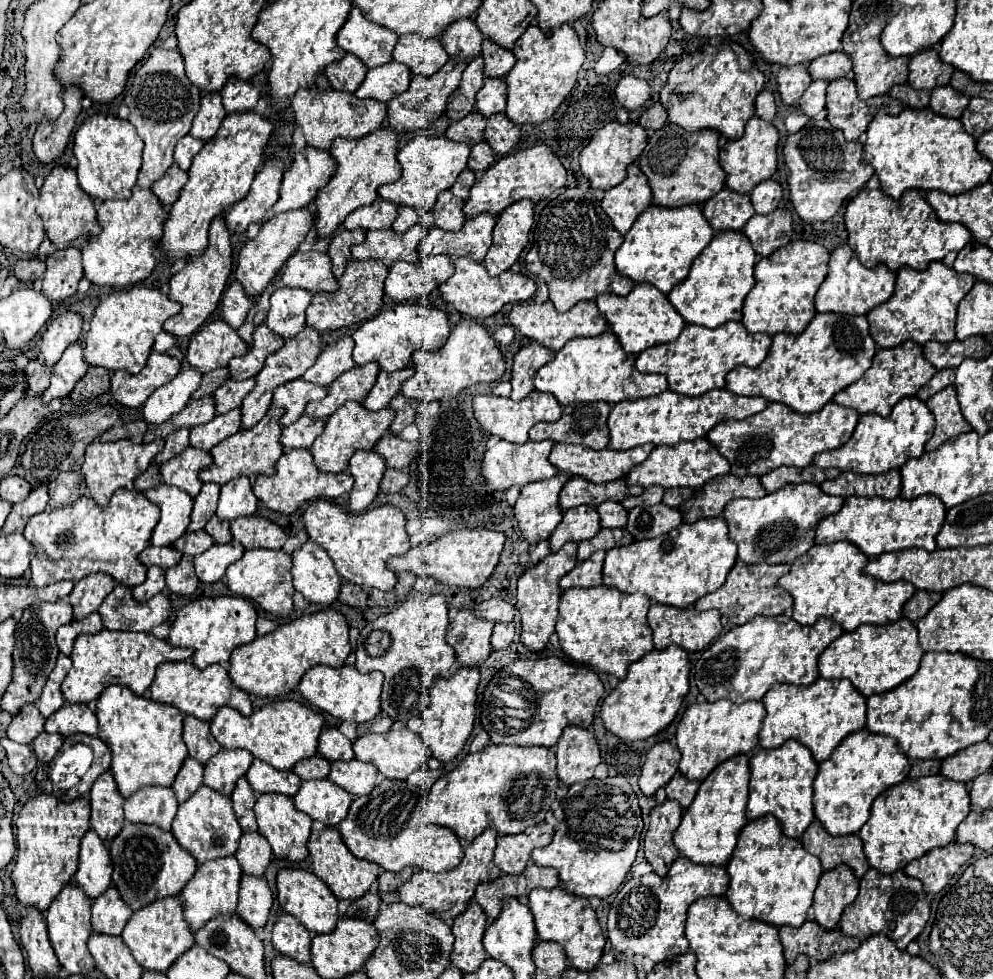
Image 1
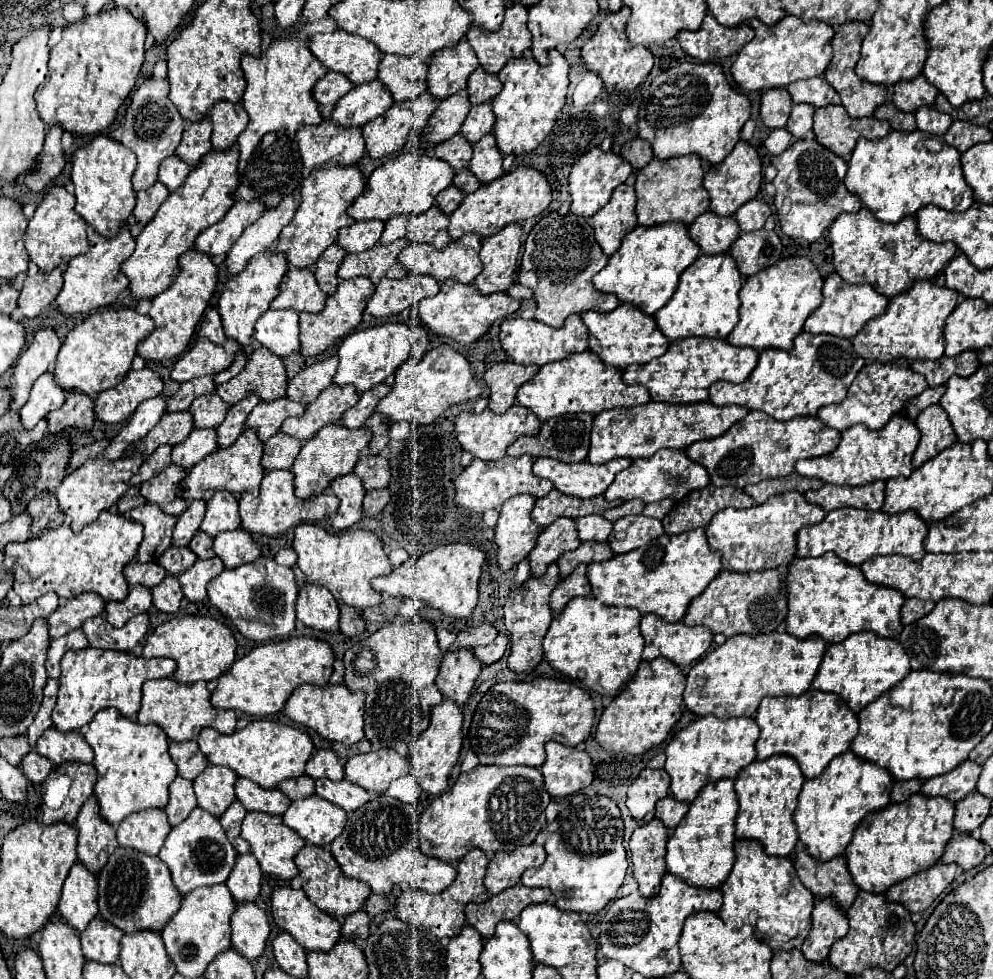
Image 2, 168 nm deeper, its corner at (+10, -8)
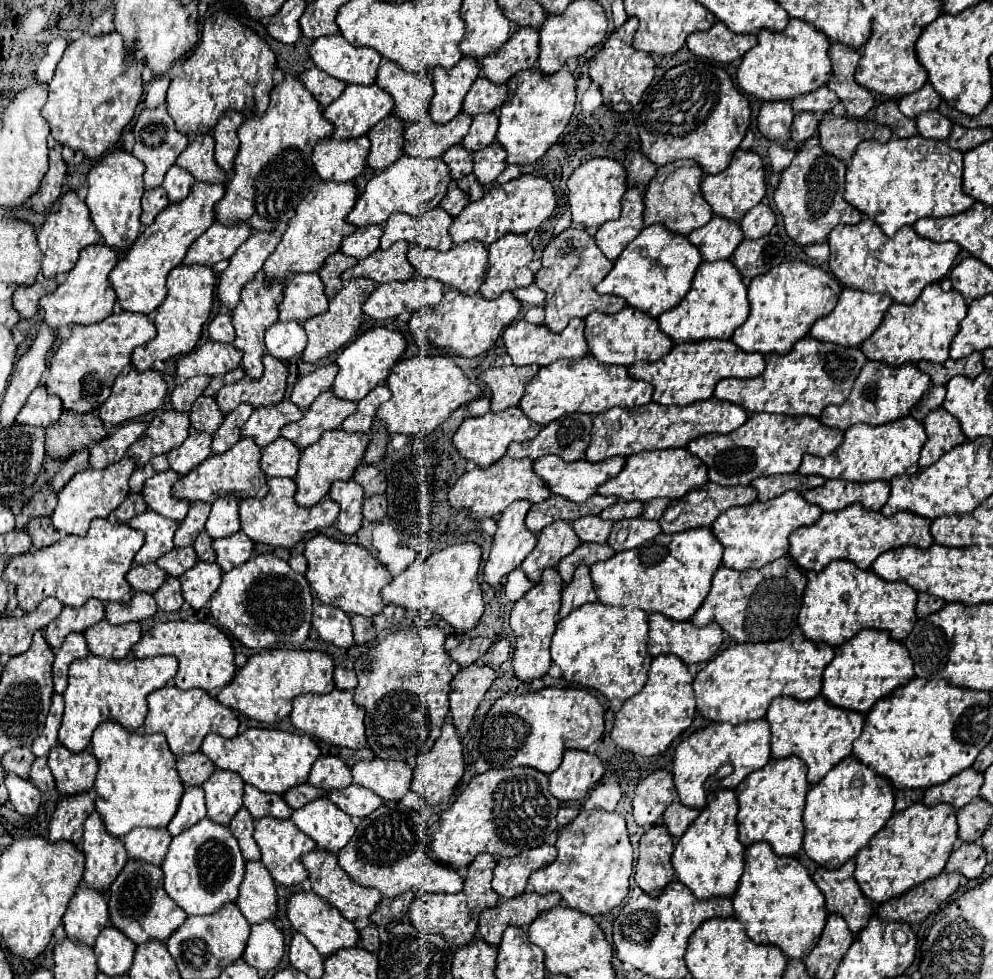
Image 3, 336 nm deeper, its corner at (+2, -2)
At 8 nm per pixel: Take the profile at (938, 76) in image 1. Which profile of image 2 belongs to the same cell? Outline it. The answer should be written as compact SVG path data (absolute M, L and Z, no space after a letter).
M920 74L912 80L900 80L894 86L892 100L898 106L898 110L914 112L924 104L932 104L936 94L938 94L938 90Z

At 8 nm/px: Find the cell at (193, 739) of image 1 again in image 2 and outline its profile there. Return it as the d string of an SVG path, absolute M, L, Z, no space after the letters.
M196 740L170 742L170 756L178 766L178 774L188 780L194 780L208 766L208 760L200 752Z

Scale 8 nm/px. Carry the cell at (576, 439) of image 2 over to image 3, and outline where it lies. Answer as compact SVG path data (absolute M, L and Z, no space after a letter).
M564 416L564 420L554 420L544 426L534 440L512 442L508 446L510 458L530 458L536 460L546 454L556 454L566 462L582 460L588 448L592 430L592 416Z

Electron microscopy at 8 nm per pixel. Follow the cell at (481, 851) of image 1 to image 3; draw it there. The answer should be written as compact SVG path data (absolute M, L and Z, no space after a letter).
M480 854L470 866L468 866L468 878L464 880L464 888L458 894L424 894L420 896L410 910L412 924L422 934L440 934L448 944L464 946L476 936L476 926L480 912L484 908L494 908L498 904L498 896L490 886L492 874L494 874L494 858L488 854Z

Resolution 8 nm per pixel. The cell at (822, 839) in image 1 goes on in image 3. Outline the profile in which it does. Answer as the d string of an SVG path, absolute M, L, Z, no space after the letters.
M848 860L838 870L816 868L812 878L826 898L828 912L842 916L854 938L858 938L860 928L868 924L876 906L860 892L854 880L854 860Z

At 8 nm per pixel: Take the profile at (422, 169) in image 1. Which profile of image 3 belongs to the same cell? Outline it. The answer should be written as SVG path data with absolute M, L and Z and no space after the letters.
M400 156L394 164L390 164L384 172L374 174L374 178L366 184L366 190L356 200L356 206L348 214L348 222L362 228L368 224L384 224L392 212L404 212L410 216L424 214L440 204L448 190L448 166L444 160L422 160L414 156Z

